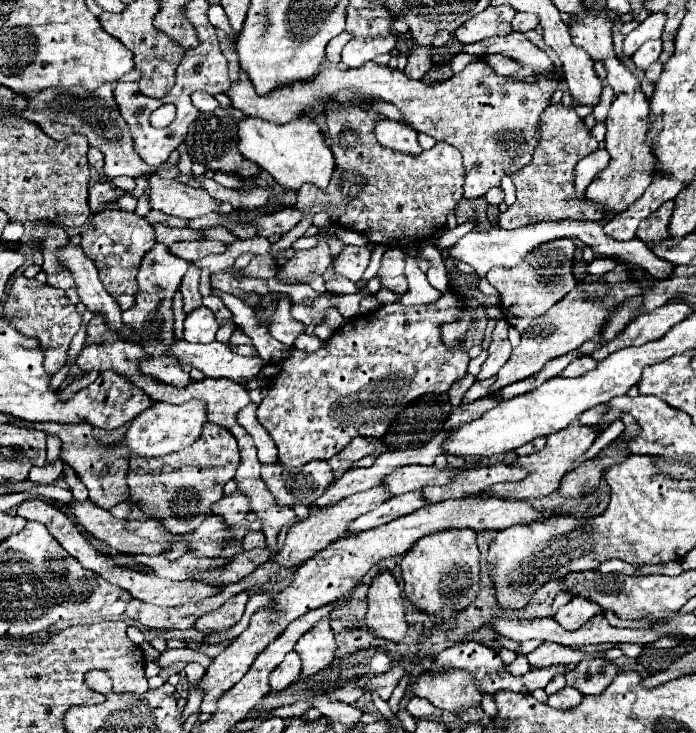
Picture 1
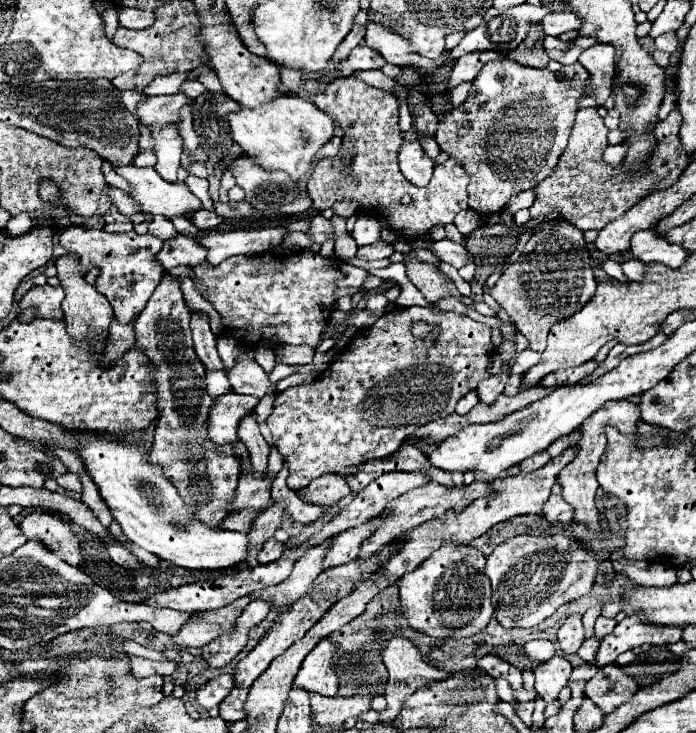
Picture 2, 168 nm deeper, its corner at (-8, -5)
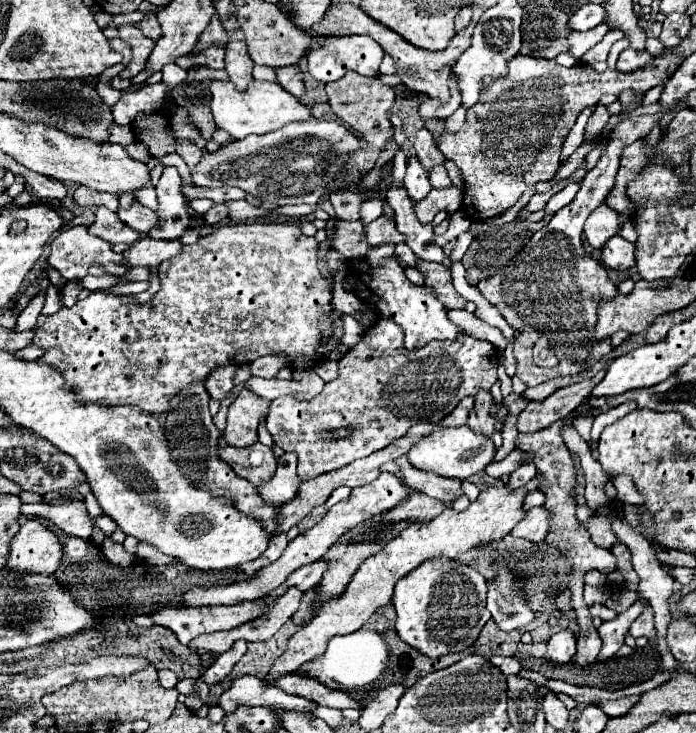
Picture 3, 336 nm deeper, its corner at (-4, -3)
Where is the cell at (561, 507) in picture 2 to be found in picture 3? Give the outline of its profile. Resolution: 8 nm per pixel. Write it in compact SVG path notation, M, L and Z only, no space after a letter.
M533 507L525 513L525 517L511 531L513 537L523 537L533 543L541 543L547 535L547 511L543 507Z

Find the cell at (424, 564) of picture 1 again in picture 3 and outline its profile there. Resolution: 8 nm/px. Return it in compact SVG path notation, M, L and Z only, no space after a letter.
M431 559L397 583L393 595L393 607L397 611L395 631L401 641L429 659L465 651L475 643L479 631L489 621L485 597L487 583L481 573L457 561Z

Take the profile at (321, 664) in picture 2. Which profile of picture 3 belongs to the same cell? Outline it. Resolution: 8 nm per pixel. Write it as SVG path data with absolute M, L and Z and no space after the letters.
M291 673L287 677L275 679L273 685L283 689L289 695L297 695L297 697L309 699L309 701L313 701L317 705L323 705L323 707L335 707L335 709L355 707L355 709L359 709L359 705L347 693L331 691L331 689L323 687L321 683L315 683L311 677L305 677L305 675Z

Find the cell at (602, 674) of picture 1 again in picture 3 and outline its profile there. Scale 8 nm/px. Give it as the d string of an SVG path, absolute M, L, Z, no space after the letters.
M623 697L623 699L615 699L615 701L601 701L599 707L609 715L609 717L621 717L625 715L635 703L639 703L639 697Z

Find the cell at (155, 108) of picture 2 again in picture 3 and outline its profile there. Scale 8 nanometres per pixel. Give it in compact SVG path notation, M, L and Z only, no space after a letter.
M167 167L157 183L157 201L159 201L159 221L147 233L151 239L173 241L179 239L189 227L187 201L181 193L181 177L175 167Z

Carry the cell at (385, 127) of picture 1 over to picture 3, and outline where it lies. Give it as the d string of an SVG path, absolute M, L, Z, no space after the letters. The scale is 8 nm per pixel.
M413 157L407 161L407 173L405 173L405 189L409 193L409 197L417 203L421 199L427 197L427 193L431 191L431 185L429 185L429 179L421 167L421 163Z

